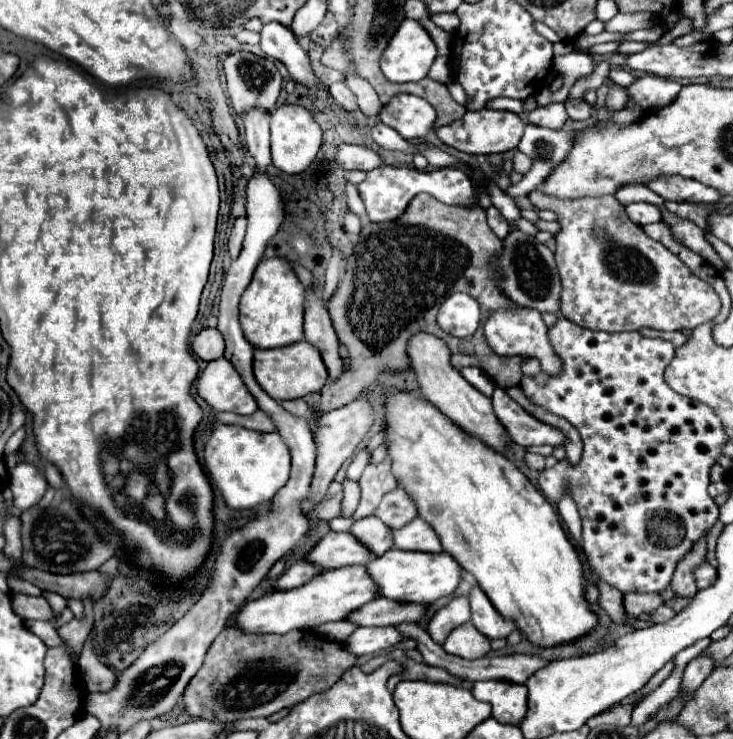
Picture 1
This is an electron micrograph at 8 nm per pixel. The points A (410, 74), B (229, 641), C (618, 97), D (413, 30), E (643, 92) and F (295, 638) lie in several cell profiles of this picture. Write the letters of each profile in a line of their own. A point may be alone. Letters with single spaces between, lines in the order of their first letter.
A D
B F
C
E

